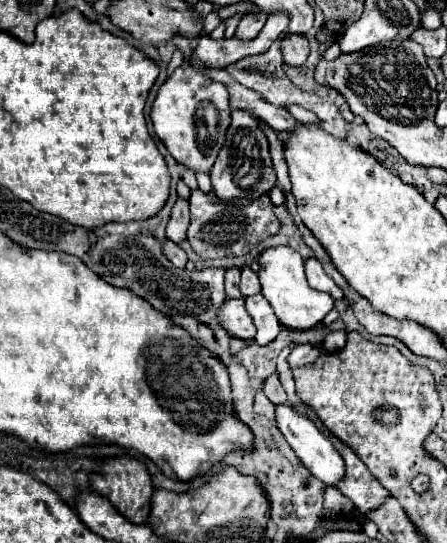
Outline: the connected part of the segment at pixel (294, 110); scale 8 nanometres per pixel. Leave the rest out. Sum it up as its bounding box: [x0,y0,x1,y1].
[287,106,322,126]

